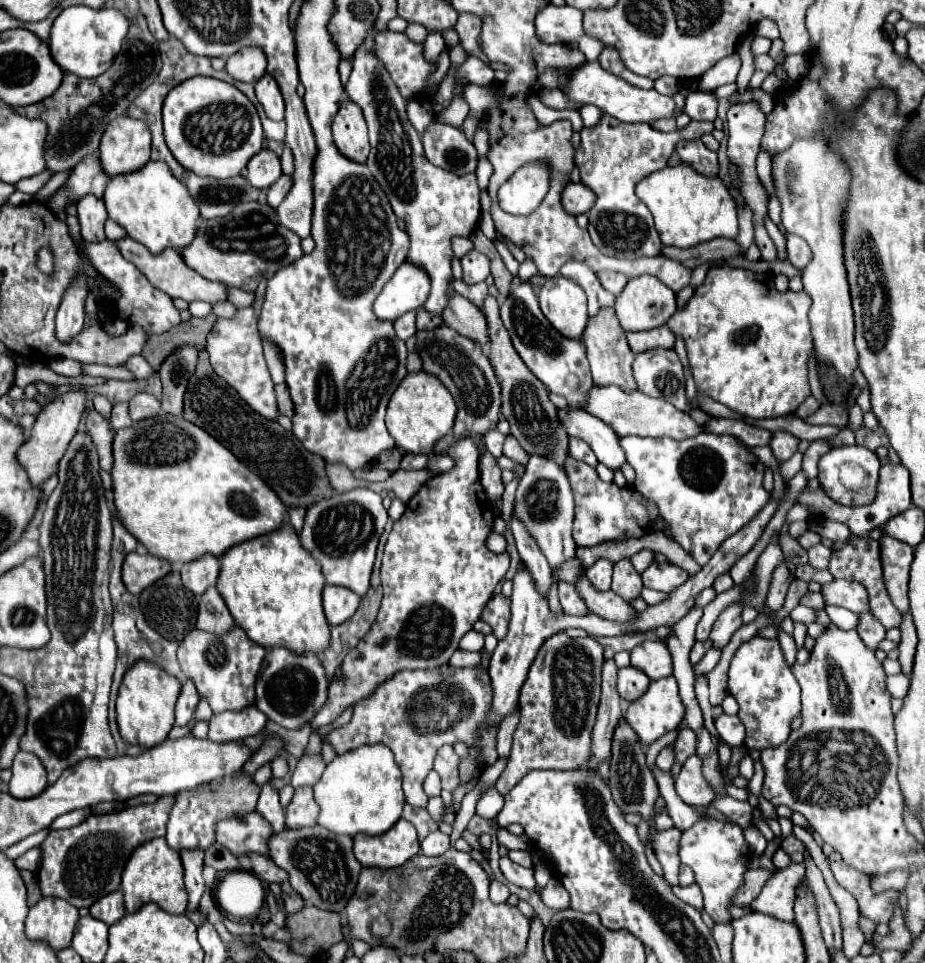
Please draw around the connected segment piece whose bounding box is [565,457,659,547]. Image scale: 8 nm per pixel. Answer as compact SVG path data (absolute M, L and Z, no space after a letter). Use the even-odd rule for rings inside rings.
M573 457L565 461L565 471L575 495L575 521L573 521L573 539L581 547L593 547L607 541L627 541L631 537L639 539L651 531L653 521L659 517L657 505L651 499L645 499L641 493L629 487L617 487L615 483L605 483L599 479L597 471L587 463L581 463Z

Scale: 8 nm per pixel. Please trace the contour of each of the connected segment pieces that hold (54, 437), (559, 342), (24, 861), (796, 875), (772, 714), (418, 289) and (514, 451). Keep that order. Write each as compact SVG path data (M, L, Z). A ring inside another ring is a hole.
M71 389L63 397L49 401L41 409L41 413L39 413L39 417L37 417L37 421L35 421L31 433L29 433L27 443L17 453L19 463L27 469L33 485L41 487L45 483L45 479L51 473L57 471L57 463L63 457L65 447L73 439L73 435L75 435L75 431L77 431L77 427L81 423L81 417L85 413L85 409L87 409L87 391L85 389L79 389L79 391L77 389Z
M515 285L511 295L501 301L501 319L505 323L505 329L511 335L513 347L517 349L523 363L533 371L533 375L551 391L567 399L569 407L583 409L587 403L589 389L593 387L587 355L585 355L585 343L583 339L569 339L555 331L551 323L545 319L545 315L539 309L537 297L531 291L531 285Z
M34 847L27 851L25 855L19 857L15 861L15 865L18 869L25 869L35 871L39 867L41 862L41 851L39 847Z
M791 863L787 869L779 869L763 887L759 897L751 903L753 911L773 915L783 921L793 921L795 887L805 875L805 863Z
M753 637L745 641L733 655L729 665L729 693L739 703L739 719L747 729L745 747L749 751L763 751L783 745L791 733L791 721L799 715L799 683L787 667L779 641Z
M403 263L375 299L373 311L379 319L395 321L403 313L421 307L431 291L429 275L415 263Z
M507 435L505 445L503 445L503 455L511 457L513 461L517 461L517 463L521 463L521 465L525 465L525 463L529 461L529 455L519 447L519 441L517 441L513 435Z

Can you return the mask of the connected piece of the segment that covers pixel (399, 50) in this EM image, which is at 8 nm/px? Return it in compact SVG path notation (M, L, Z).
M377 33L375 53L385 63L407 101L423 93L427 77L435 71L435 67L423 57L423 45L411 43L405 33Z

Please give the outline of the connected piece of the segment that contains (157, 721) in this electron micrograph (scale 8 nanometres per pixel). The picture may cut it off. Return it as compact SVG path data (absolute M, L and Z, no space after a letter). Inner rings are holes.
M145 661L135 663L125 673L117 695L117 725L123 741L147 749L167 739L175 723L175 701L179 697L179 691L181 691L181 683L173 675Z

